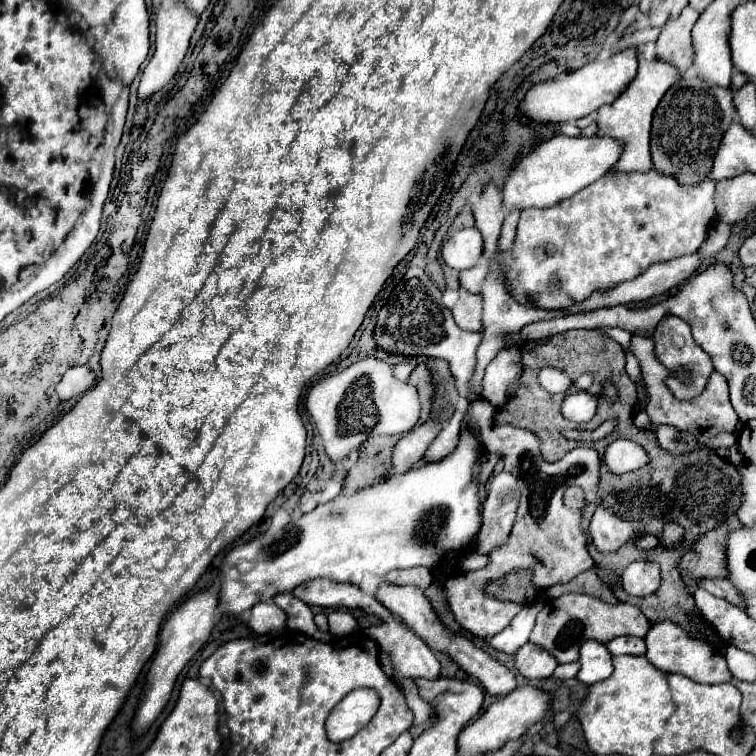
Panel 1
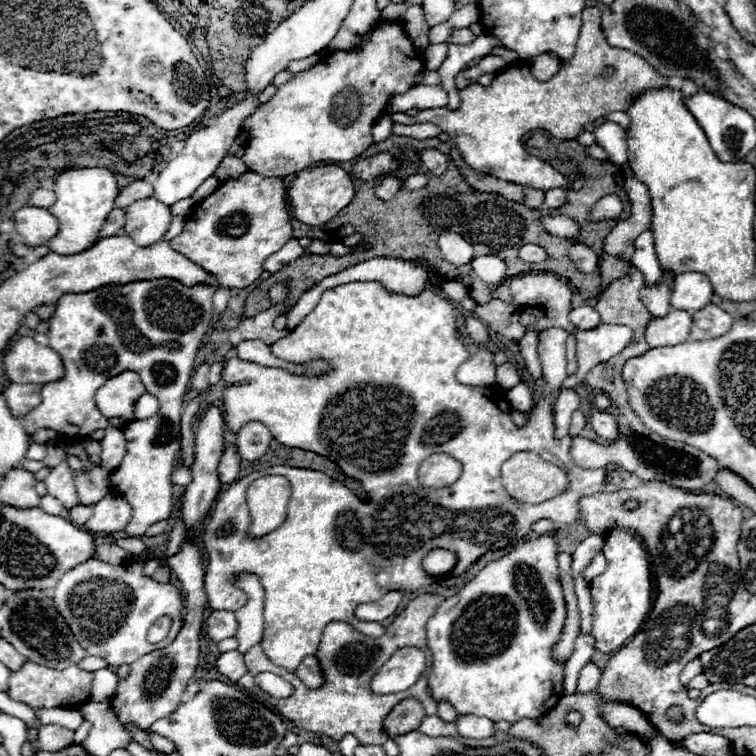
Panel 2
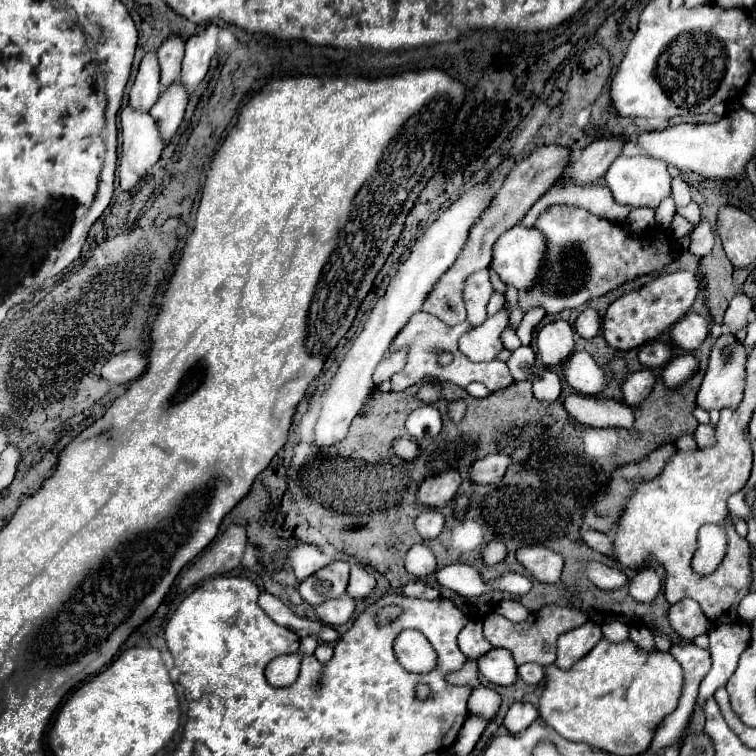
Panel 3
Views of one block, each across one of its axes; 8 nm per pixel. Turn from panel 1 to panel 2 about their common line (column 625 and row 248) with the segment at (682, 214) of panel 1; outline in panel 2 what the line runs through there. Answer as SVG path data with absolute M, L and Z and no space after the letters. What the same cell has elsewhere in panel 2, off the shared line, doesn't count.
M244 172L238 178L226 180L214 194L204 198L196 204L194 216L188 216L184 232L180 232L176 238L170 240L170 246L184 254L186 258L194 260L198 266L208 270L216 276L220 286L224 288L246 288L254 280L260 278L264 272L264 260L266 256L278 252L288 240L292 240L292 222L290 222L290 210L286 202L286 188L282 178L264 178L256 172Z

